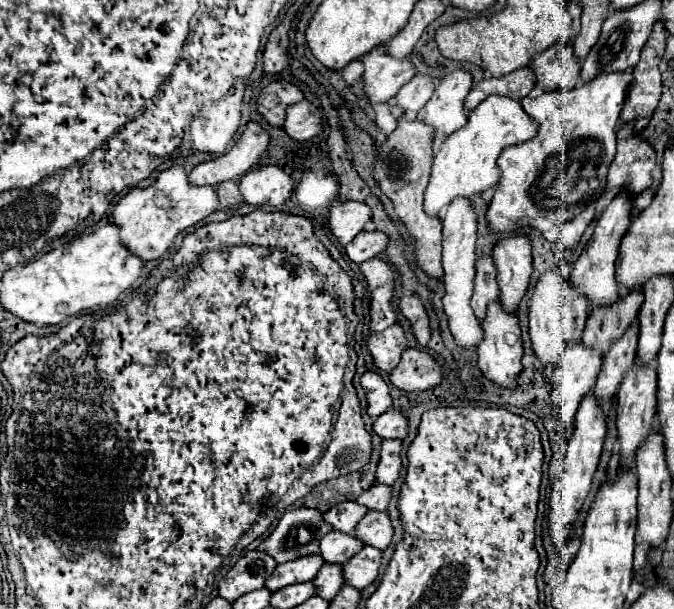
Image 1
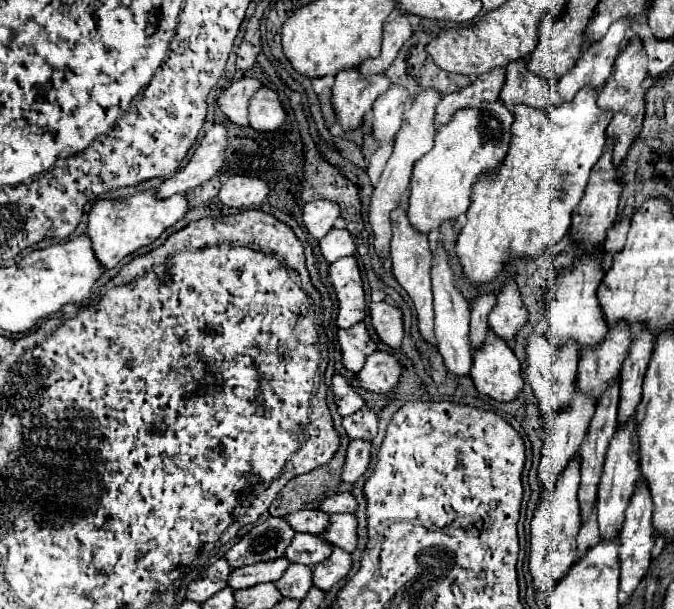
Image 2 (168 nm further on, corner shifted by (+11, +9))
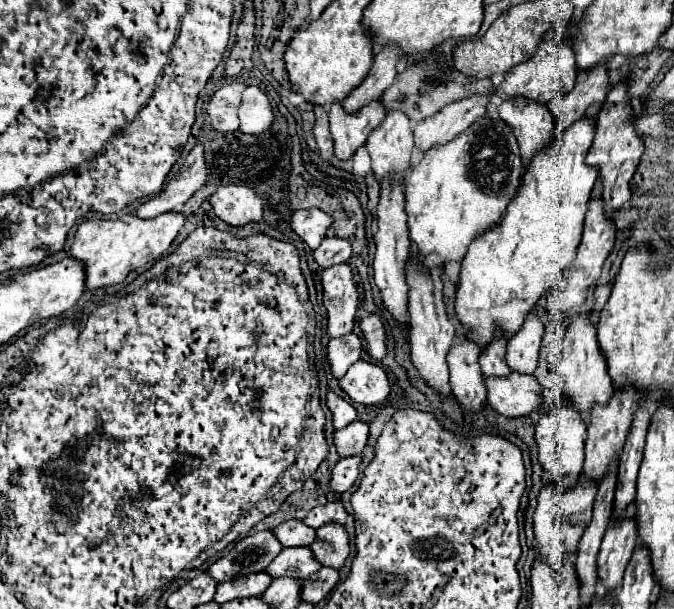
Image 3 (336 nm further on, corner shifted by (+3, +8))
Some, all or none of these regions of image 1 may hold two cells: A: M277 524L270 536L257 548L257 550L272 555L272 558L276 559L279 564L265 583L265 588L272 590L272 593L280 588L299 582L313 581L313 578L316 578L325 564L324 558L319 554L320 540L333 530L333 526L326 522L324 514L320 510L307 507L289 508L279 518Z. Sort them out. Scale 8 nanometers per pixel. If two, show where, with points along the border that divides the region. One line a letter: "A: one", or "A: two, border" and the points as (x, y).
A: two, border (318, 553), (301, 555), (284, 561), (279, 565)

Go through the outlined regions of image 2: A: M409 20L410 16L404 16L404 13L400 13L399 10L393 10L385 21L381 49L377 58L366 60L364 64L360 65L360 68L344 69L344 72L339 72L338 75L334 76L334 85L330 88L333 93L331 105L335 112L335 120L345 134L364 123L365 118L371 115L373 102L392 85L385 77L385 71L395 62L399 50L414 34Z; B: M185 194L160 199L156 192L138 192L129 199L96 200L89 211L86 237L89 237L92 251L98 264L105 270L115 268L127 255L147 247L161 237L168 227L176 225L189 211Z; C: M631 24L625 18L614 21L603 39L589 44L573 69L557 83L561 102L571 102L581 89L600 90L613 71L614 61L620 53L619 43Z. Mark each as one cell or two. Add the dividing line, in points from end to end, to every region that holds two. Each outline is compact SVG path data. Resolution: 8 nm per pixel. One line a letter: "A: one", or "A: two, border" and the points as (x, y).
A: two, border (358, 68), (358, 72), (364, 77), (375, 73), (384, 74)
B: one
C: one

